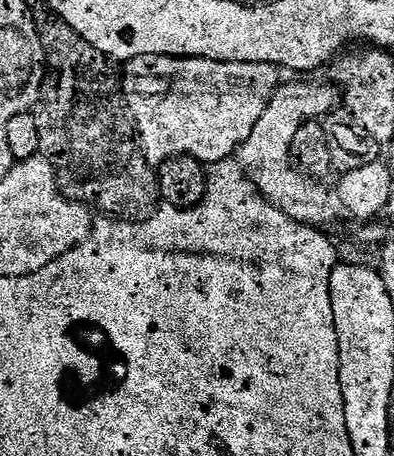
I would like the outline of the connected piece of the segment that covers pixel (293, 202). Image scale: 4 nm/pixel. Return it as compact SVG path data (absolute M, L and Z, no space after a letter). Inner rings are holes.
M298 78L295 80L298 80L295 84L283 83L275 90L274 97L268 102L264 114L260 114L260 122L256 122L256 130L252 130L250 137L241 146L240 163L252 177L255 186L258 187L258 191L277 206L280 211L288 214L301 224L322 226L322 223L326 220L326 215L330 212L331 189L329 192L324 186L325 183L319 182L317 179L304 178L303 173L297 167L292 166L290 141L292 130L299 128L306 120L310 120L310 100L314 100L314 104L318 104L318 108L314 108L314 112L320 112L323 116L335 111L334 96L336 100L336 88L330 82L317 84L314 78Z

